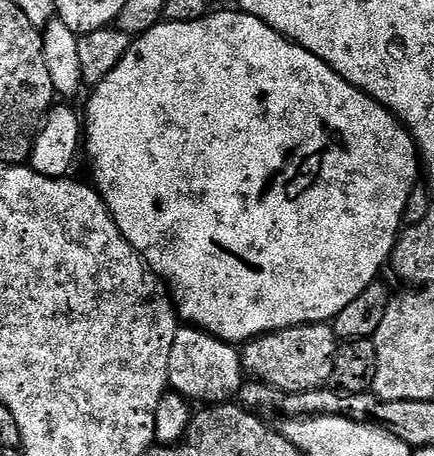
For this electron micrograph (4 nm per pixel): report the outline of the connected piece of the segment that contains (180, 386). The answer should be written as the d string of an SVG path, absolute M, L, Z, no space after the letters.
M181 326L174 336L173 345L169 354L168 385L174 393L183 395L188 401L197 400L199 404L224 405L230 403L242 390L245 381L245 371L240 351L230 343L213 337L207 331L198 327Z

